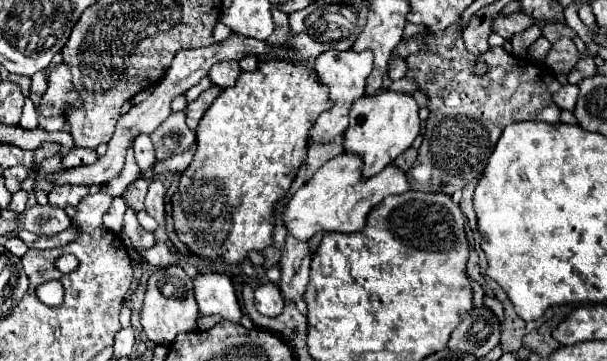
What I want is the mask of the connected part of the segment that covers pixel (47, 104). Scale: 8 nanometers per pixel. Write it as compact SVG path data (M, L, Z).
M60 63L52 73L50 73L50 79L48 79L48 89L42 97L42 103L40 103L40 111L44 117L52 117L52 115L64 115L68 103L72 105L78 105L82 103L78 99L78 93L74 91L72 83L70 83L70 69Z

